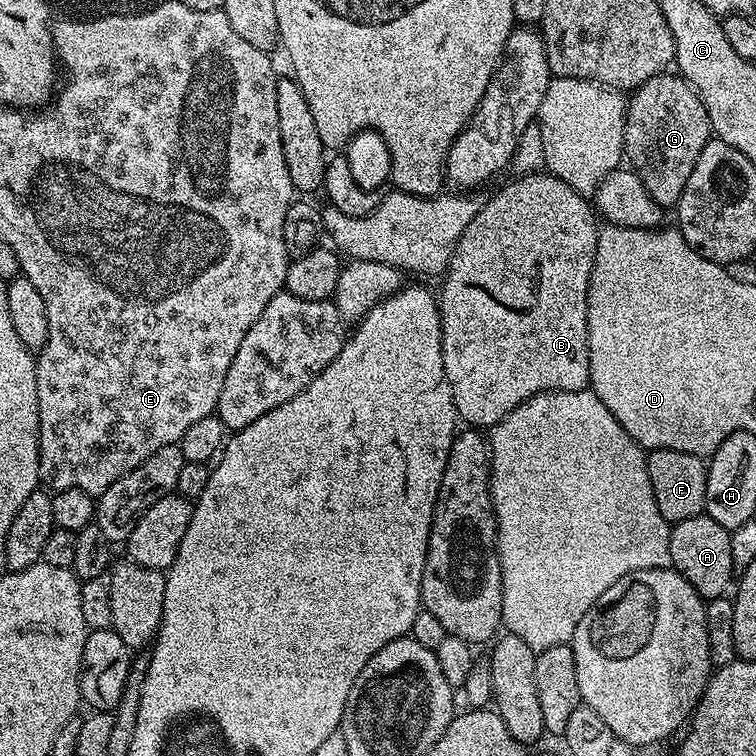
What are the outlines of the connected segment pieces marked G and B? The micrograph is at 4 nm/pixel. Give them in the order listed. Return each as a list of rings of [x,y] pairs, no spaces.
[[[661,74],[650,78],[641,88],[635,89],[628,100],[628,113],[624,123],[624,155],[632,171],[642,178],[650,198],[658,202],[661,208],[668,210],[679,204],[682,190],[686,190],[686,182],[690,178],[690,170],[694,170],[694,162],[698,162],[698,154],[708,140],[713,139],[712,123],[706,114],[706,106],[698,98],[698,94],[679,74]]]
[[[547,170],[529,172],[516,176],[509,184],[504,184],[492,197],[485,199],[474,215],[473,221],[466,226],[453,256],[449,258],[448,269],[442,276],[444,289],[438,292],[440,306],[440,329],[442,330],[442,362],[446,366],[446,378],[450,382],[450,390],[454,394],[456,415],[465,425],[476,430],[490,430],[510,410],[522,406],[539,392],[565,392],[566,390],[582,390],[590,384],[590,354],[588,353],[587,332],[587,296],[591,270],[594,269],[596,253],[596,233],[598,231],[597,213],[593,205],[583,200],[577,189],[566,186],[558,177]]]

